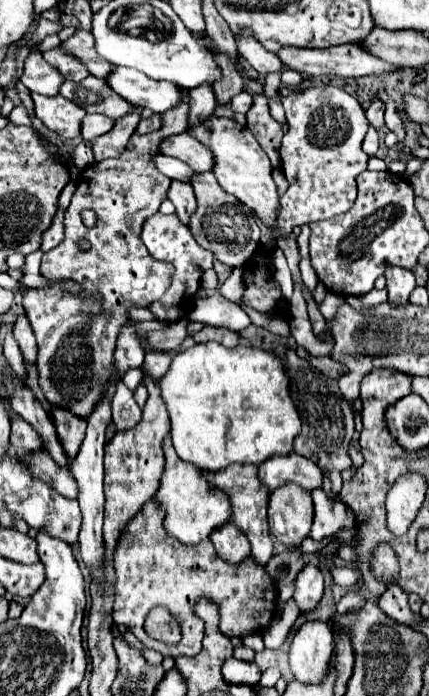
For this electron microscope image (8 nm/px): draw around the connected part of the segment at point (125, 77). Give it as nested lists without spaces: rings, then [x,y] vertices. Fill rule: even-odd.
[[[114,67],[104,81],[124,101],[140,105],[144,109],[152,109],[154,113],[164,113],[180,101],[178,85],[170,81],[150,79],[136,69]]]

